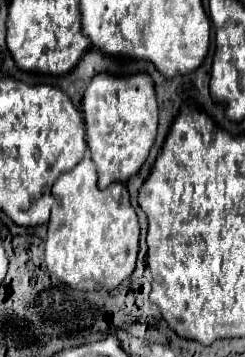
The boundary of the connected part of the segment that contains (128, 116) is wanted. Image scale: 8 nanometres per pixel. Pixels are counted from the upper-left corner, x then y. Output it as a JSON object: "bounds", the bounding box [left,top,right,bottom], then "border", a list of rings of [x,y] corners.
{"bounds":[81,72,157,190],"border":[[[99,72],[91,78],[85,90],[81,112],[85,120],[85,140],[99,174],[99,188],[103,190],[111,182],[127,182],[139,172],[155,142],[157,96],[153,78],[147,72],[131,76]]]}

